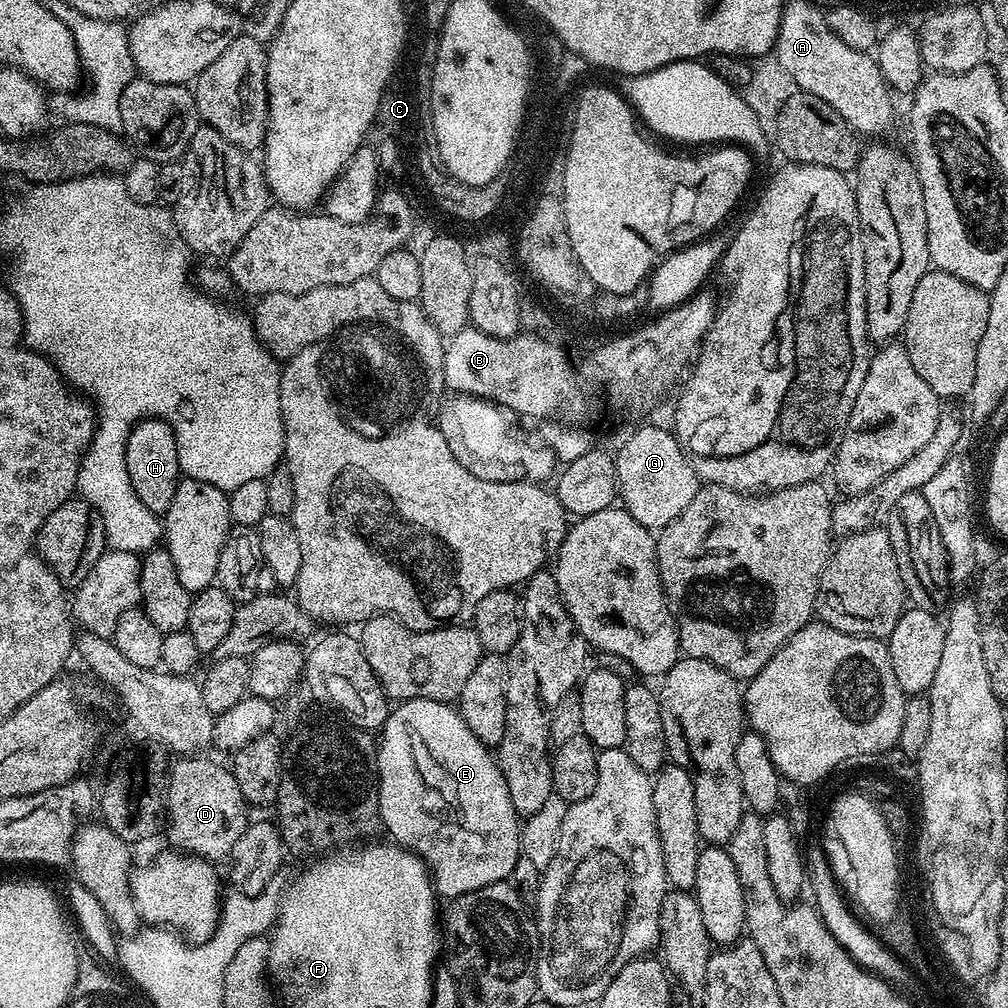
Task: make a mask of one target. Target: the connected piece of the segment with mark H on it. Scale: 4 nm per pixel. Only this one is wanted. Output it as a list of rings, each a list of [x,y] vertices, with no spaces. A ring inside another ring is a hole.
[[[149,418],[134,425],[126,442],[126,474],[130,474],[130,486],[134,486],[134,494],[142,501],[142,506],[150,514],[162,514],[174,502],[174,490],[181,482],[182,473],[178,462],[178,446],[172,428],[164,420]]]

